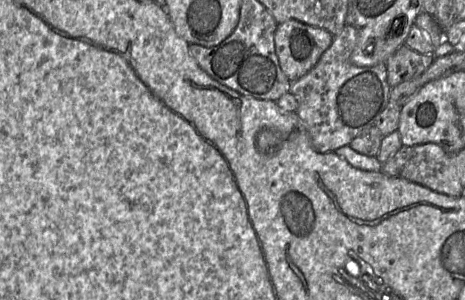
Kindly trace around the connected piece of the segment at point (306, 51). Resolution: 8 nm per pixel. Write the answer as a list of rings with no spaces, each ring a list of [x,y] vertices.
[[[293,19],[278,24],[275,50],[288,79],[294,82],[307,74],[330,47],[334,37],[325,29]]]

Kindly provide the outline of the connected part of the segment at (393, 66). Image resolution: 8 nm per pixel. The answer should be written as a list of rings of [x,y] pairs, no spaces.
[[[403,45],[386,61],[387,81],[391,87],[395,87],[420,77],[434,59],[433,54],[423,55]]]

